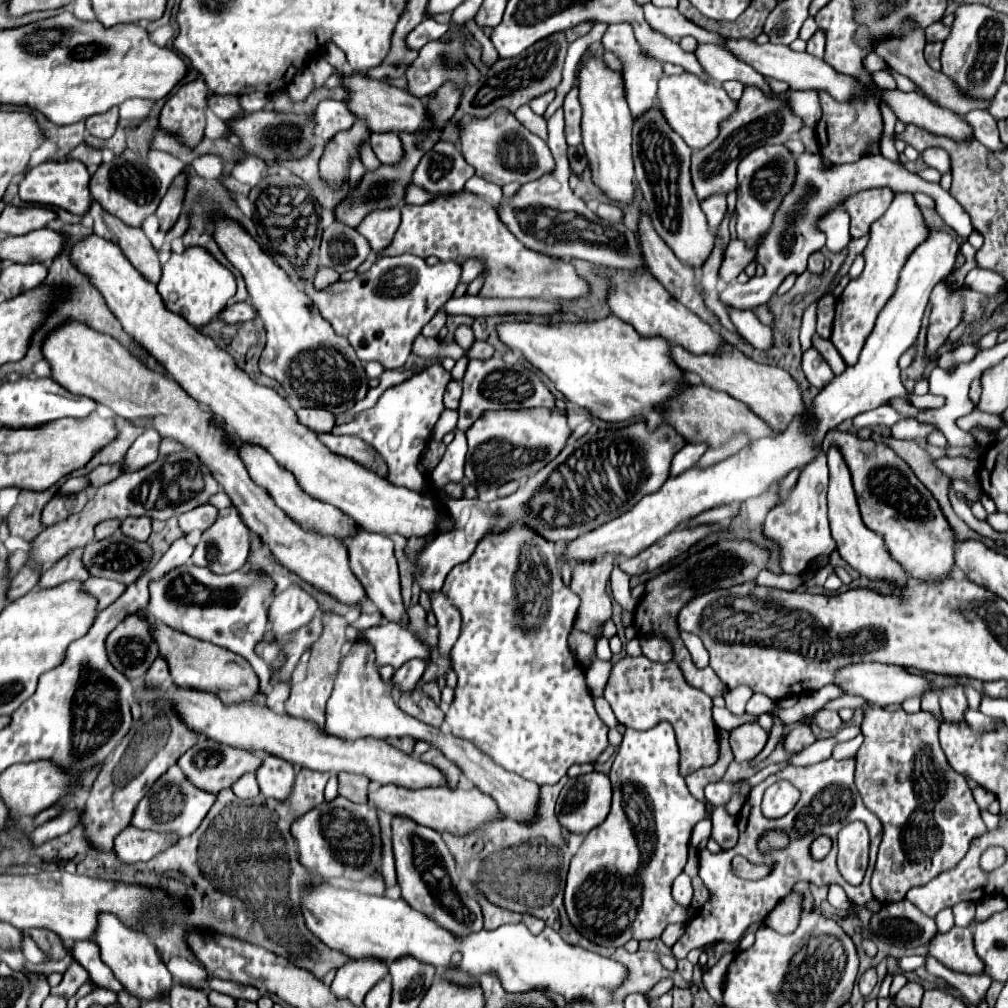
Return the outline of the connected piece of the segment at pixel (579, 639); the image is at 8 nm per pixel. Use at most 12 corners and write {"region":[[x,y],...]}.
{"region":[[573,629],[575,659],[587,669],[595,659],[595,637]]}

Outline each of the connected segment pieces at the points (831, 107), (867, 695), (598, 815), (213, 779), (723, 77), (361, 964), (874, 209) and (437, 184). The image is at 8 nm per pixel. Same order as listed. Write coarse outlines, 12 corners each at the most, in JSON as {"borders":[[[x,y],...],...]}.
{"borders":[[[819,91],[821,155],[851,163],[881,137],[875,101],[837,103]],[[855,663],[835,685],[871,705],[901,705],[933,689],[901,665]],[[593,771],[569,777],[557,819],[585,835],[607,817],[611,783]],[[199,741],[177,761],[199,789],[219,793],[261,759]],[[699,45],[695,57],[715,85],[737,79],[771,93],[763,75],[725,47]],[[357,959],[331,983],[335,997],[363,1005],[367,991],[385,975],[385,961]],[[887,187],[851,195],[845,209],[851,237],[869,233],[869,225],[885,213]],[[439,141],[415,167],[427,193],[463,191],[475,169],[459,147]]]}

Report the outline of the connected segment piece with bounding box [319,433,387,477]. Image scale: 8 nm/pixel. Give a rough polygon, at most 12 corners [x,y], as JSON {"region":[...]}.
{"region":[[319,433],[333,453],[357,461],[381,477],[387,467],[365,441]]}

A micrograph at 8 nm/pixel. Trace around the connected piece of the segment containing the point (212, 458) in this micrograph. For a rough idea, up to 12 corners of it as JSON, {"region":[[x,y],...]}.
{"region":[[77,319],[43,339],[53,379],[191,449],[283,567],[367,601],[347,547],[251,481],[211,413]]}

